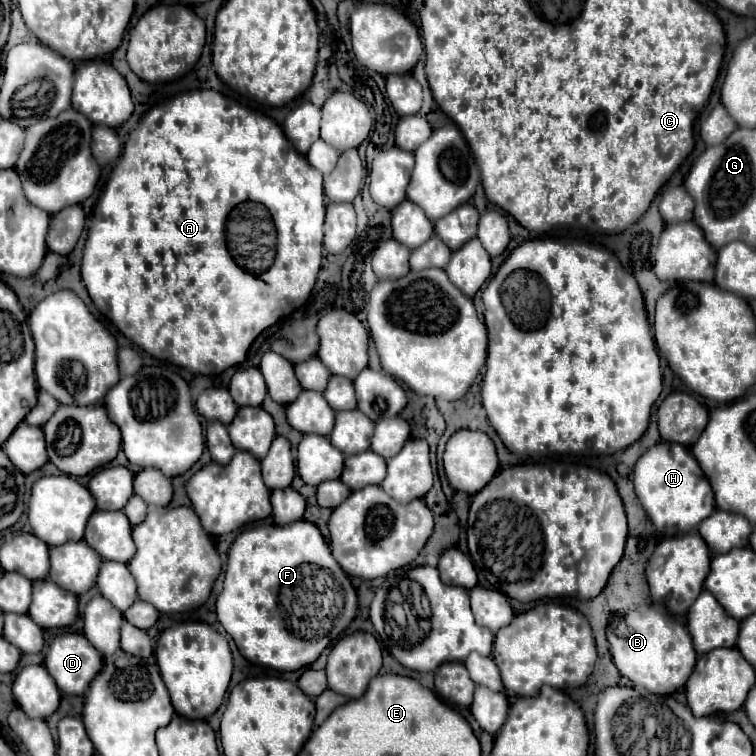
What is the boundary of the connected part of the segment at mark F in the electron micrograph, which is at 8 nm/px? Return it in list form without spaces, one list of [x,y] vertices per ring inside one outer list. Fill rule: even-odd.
[[[301,519],[293,525],[258,525],[245,529],[233,541],[223,591],[217,597],[217,619],[247,661],[277,671],[297,671],[307,667],[347,629],[355,613],[357,593],[313,523]]]

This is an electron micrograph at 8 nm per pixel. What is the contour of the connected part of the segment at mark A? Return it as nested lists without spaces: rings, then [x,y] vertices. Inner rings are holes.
[[[211,89],[179,95],[147,111],[105,185],[85,243],[81,277],[95,307],[143,351],[197,375],[217,375],[239,365],[263,329],[309,299],[321,269],[323,175],[303,155],[287,149],[283,129],[267,119],[271,117],[251,113],[247,107],[229,107],[229,101]]]

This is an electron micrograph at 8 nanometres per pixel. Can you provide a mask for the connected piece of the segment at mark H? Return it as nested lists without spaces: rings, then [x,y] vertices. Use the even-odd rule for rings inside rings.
[[[659,441],[649,447],[635,463],[633,479],[639,503],[661,533],[689,533],[715,509],[711,485],[685,445]]]

